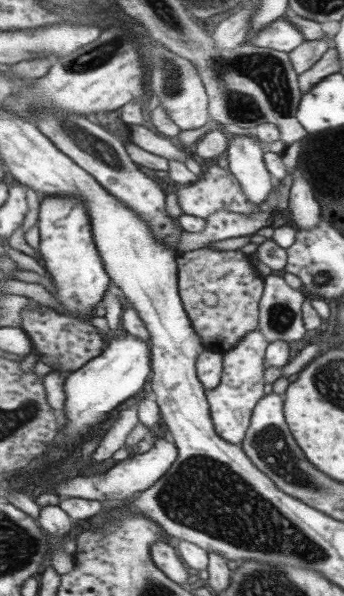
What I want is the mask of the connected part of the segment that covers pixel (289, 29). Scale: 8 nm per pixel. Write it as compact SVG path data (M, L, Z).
M285 19L266 24L263 30L249 39L249 44L289 53L303 41L302 32L297 30L293 23Z

